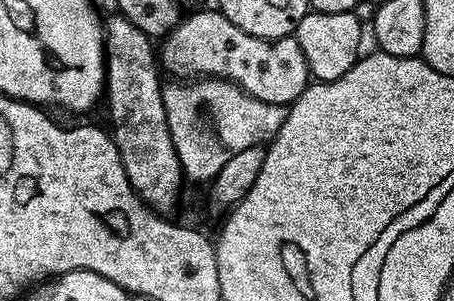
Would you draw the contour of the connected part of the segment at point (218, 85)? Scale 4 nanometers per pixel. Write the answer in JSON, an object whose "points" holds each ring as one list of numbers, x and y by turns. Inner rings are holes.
{"points":[[228,79,170,82,174,83,167,82,162,89,167,127,187,180,209,184,236,153,273,141,286,120,283,104,260,101]]}

